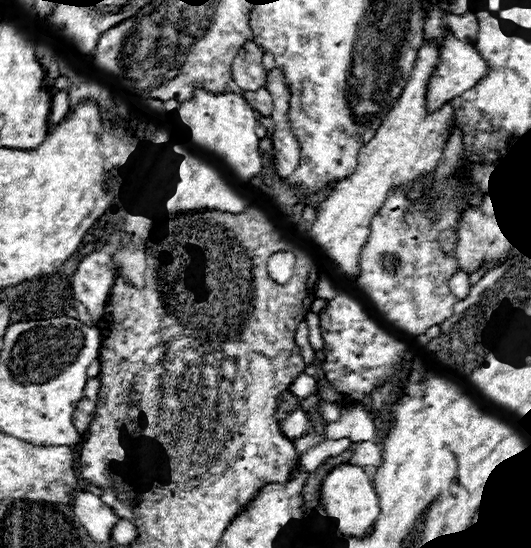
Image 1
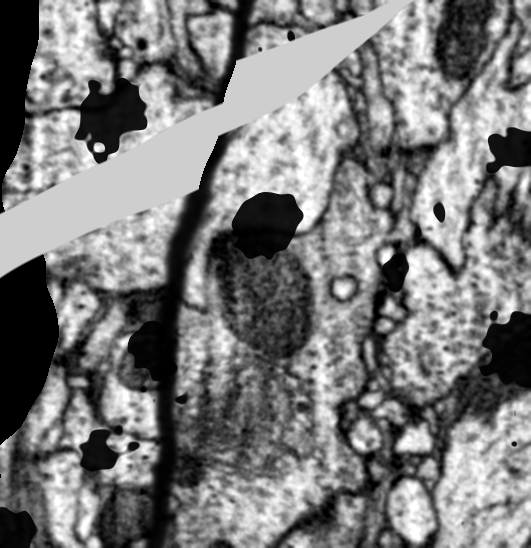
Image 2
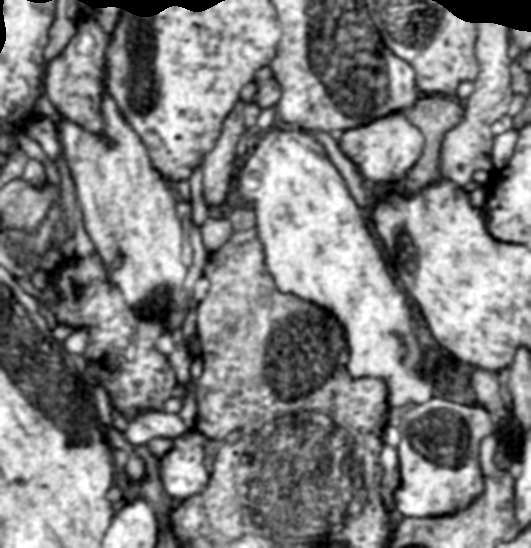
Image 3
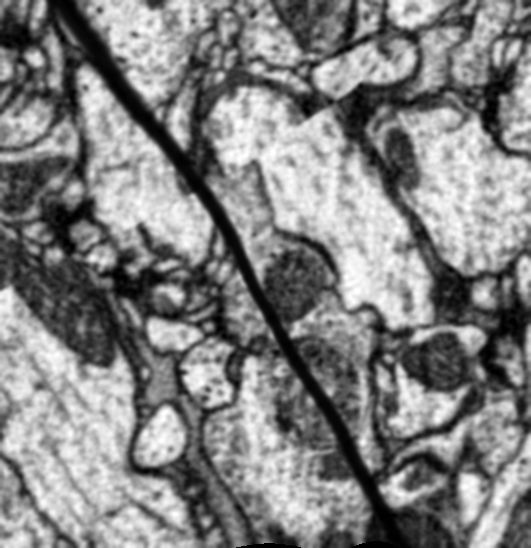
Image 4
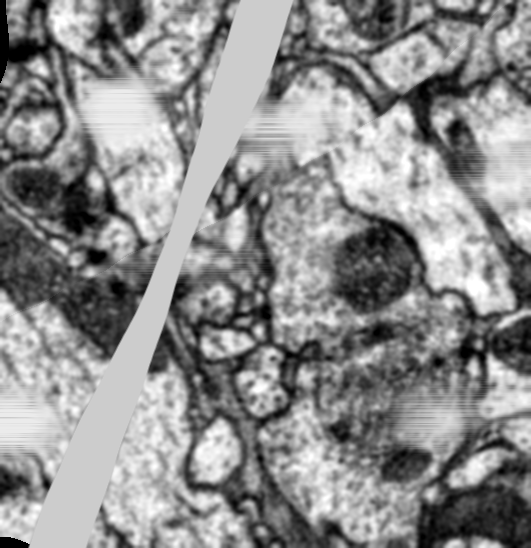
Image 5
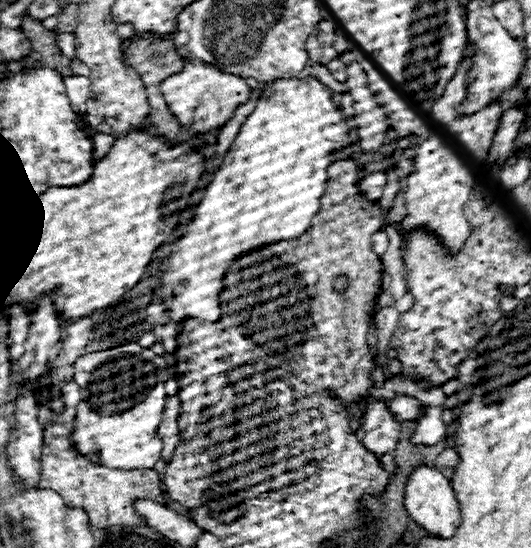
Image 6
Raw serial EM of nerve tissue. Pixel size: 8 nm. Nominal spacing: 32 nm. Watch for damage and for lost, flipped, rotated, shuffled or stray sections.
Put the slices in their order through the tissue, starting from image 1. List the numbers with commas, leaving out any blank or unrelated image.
1, 2, 6, 3, 5, 4

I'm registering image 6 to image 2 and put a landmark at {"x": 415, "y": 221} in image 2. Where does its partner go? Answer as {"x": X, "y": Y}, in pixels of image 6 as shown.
{"x": 411, "y": 202}

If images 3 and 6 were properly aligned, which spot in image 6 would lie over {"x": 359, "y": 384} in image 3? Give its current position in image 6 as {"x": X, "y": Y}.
{"x": 211, "y": 331}

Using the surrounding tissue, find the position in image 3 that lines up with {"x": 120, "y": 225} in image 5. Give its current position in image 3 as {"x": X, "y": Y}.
{"x": 107, "y": 295}

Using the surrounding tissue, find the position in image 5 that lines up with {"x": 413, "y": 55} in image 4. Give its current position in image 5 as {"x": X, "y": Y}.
{"x": 437, "y": 56}

